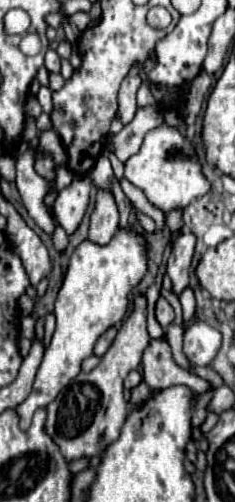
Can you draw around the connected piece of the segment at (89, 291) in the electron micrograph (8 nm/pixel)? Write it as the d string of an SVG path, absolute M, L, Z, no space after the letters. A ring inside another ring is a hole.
M130 229L118 231L112 243L100 247L90 241L84 241L70 259L68 273L64 277L62 289L56 297L56 331L48 349L44 351L44 359L40 371L36 375L32 393L20 407L16 407L20 415L20 427L26 431L30 427L32 415L38 407L46 407L56 399L60 389L64 389L78 373L80 363L92 355L96 339L112 325L120 323L128 309L130 291L138 285L146 271L146 247L142 237L134 237Z

